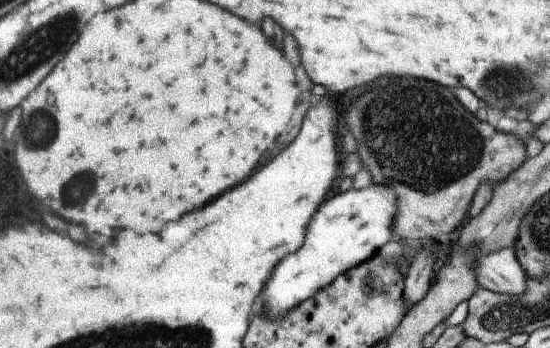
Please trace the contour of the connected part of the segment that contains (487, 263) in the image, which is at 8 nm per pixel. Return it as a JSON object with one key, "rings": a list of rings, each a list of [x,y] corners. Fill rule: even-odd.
{"rings":[[[501,249],[497,253],[489,253],[485,257],[481,257],[481,251],[479,251],[479,257],[475,261],[475,273],[477,273],[477,283],[479,283],[479,289],[489,289],[493,293],[501,293],[501,295],[509,295],[509,297],[523,297],[527,293],[527,277],[519,265],[519,261],[515,259],[515,253],[513,249]]]}

